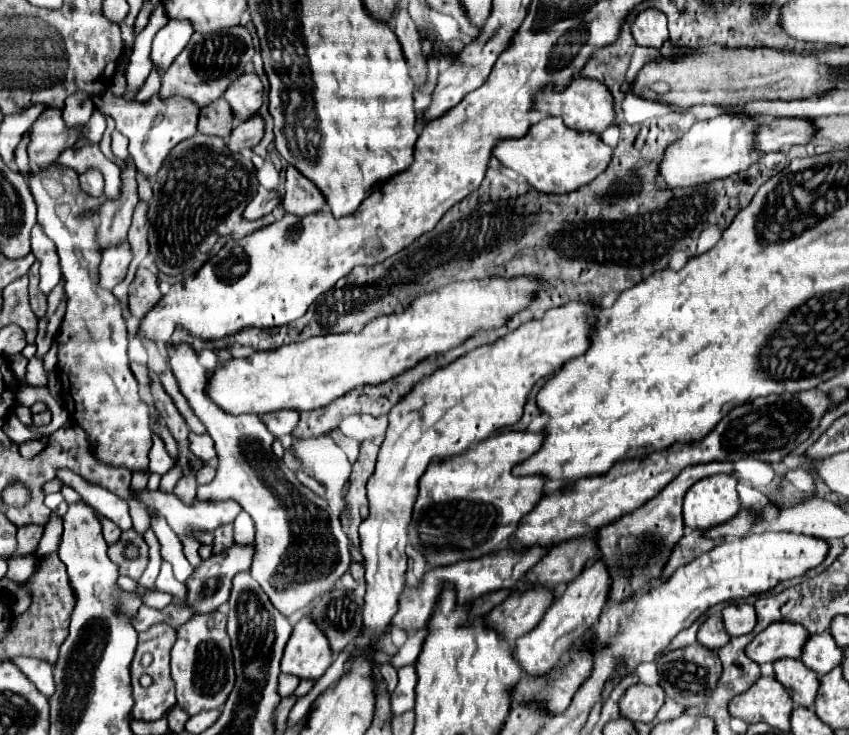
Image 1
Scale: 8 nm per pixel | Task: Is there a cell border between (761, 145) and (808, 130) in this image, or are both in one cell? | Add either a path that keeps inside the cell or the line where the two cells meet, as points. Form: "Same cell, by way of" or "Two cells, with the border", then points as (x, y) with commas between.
Same cell, by way of (784, 138)

